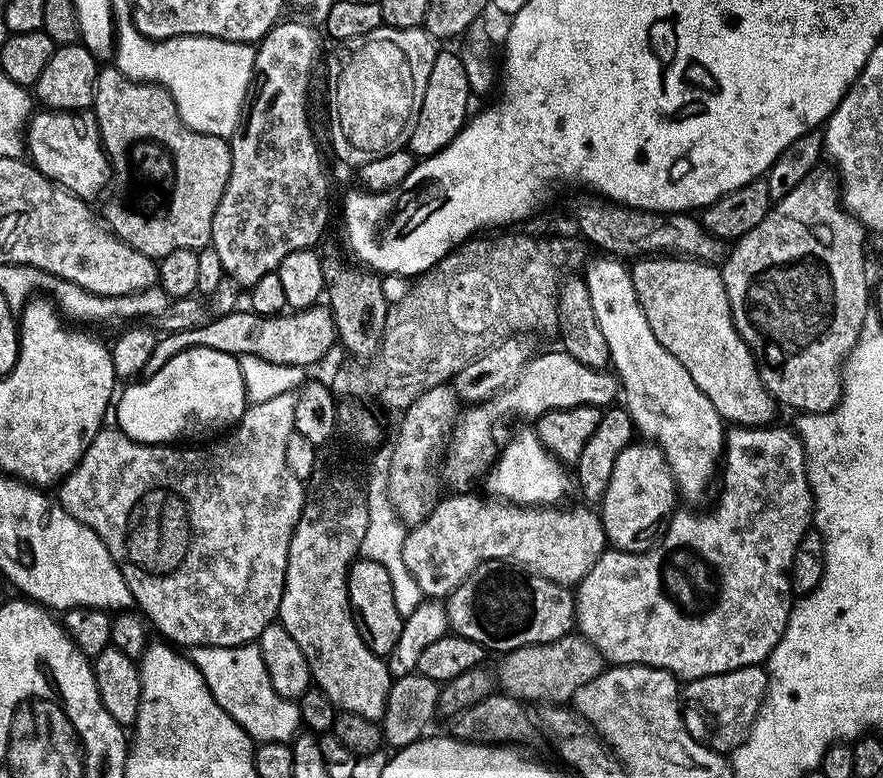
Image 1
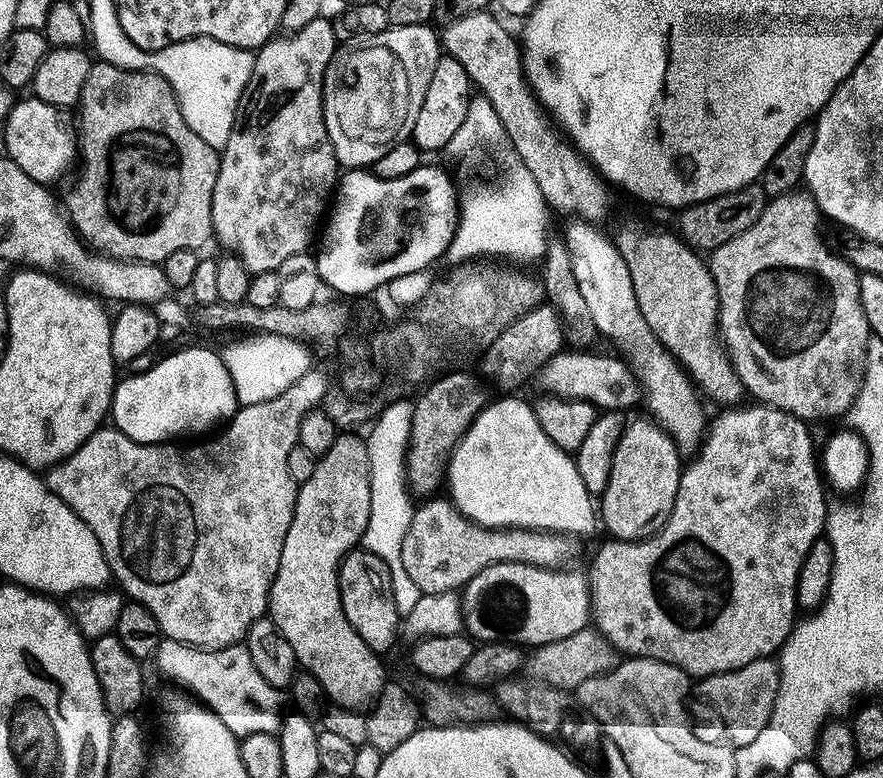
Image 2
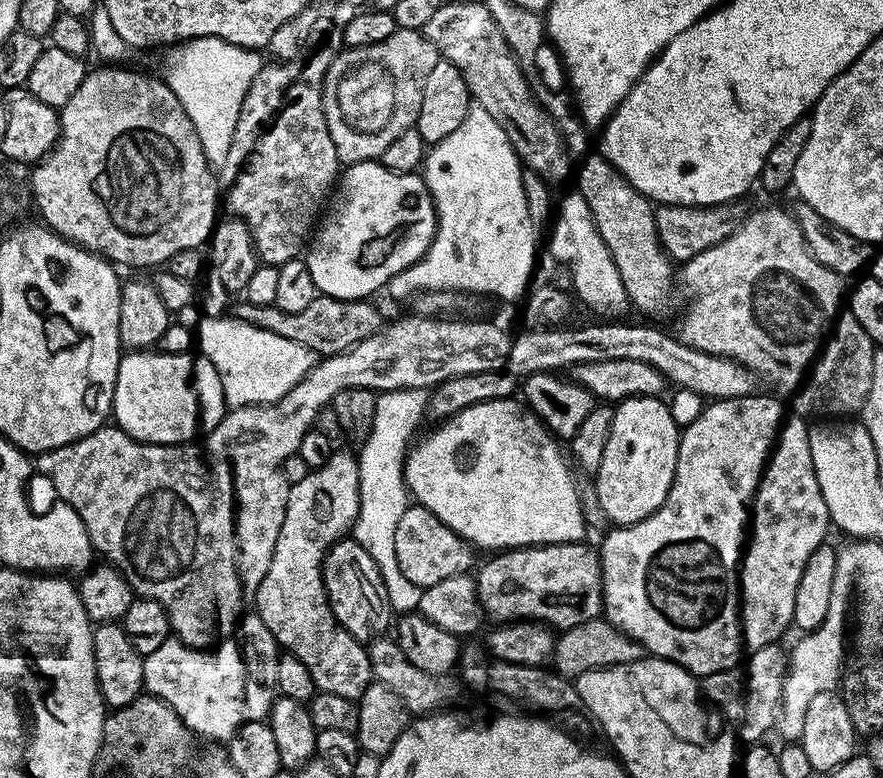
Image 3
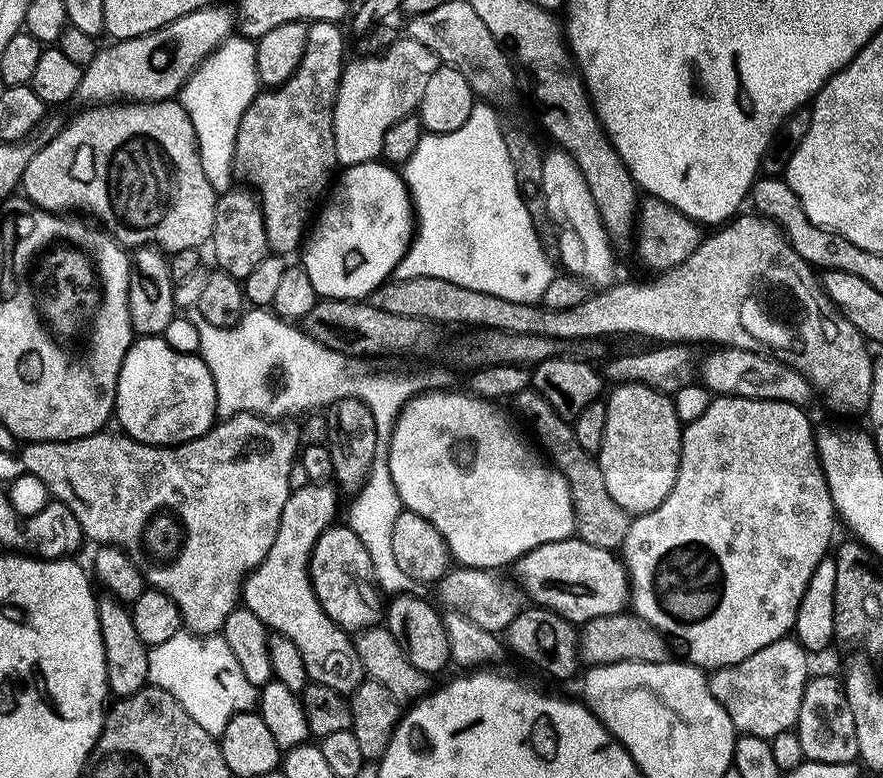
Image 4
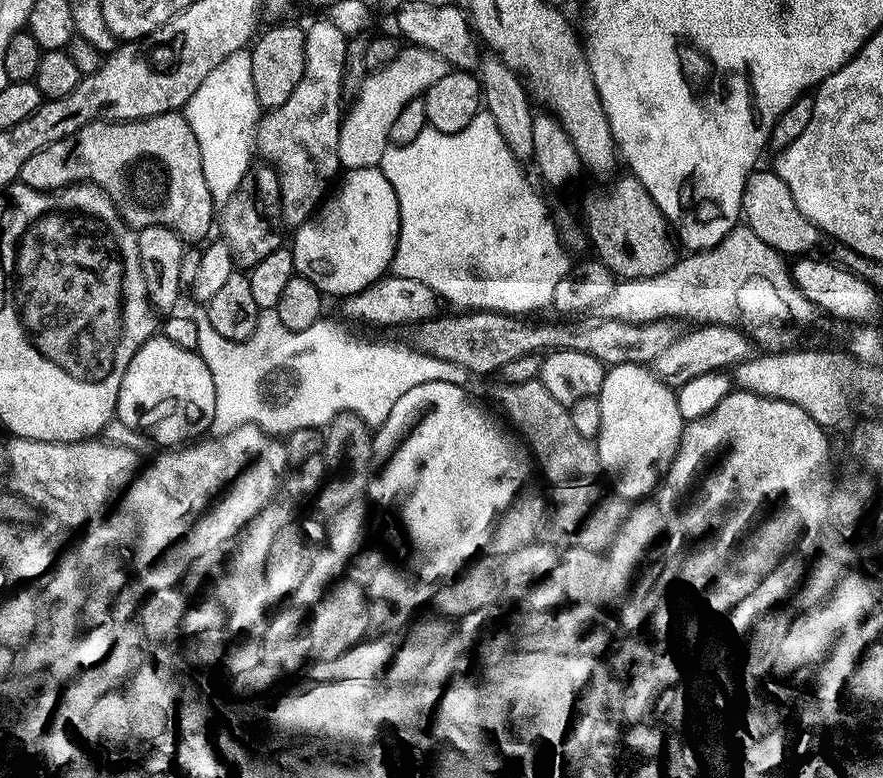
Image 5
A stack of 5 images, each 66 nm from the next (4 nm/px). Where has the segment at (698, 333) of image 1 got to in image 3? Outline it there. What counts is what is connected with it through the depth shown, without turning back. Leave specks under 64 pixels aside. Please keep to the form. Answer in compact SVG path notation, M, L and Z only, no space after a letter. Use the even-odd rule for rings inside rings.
M599 154L586 157L581 164L579 161L574 172L574 180L575 176L575 187L582 194L582 198L586 198L598 234L602 242L606 242L606 250L610 250L614 258L614 266L618 266L618 278L622 278L622 286L628 295L629 305L633 309L636 307L638 311L645 312L648 315L645 317L652 318L655 312L660 312L667 306L668 299L672 296L672 280L674 284L674 272L672 276L674 261L664 251L660 244L659 234L656 233L653 201L643 196L605 156Z

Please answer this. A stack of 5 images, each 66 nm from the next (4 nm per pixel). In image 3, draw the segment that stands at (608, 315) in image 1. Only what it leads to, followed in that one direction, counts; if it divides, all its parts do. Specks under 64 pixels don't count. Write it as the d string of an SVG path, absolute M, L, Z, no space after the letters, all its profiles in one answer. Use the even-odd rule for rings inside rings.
M572 190L569 196L558 200L554 212L554 223L550 228L550 245L552 252L568 267L572 275L572 284L576 287L575 295L588 308L596 312L620 312L629 307L628 295L622 286L622 278L618 278L618 266L614 266L614 258L610 250L606 250L606 242L596 229L592 211L588 208L586 198L582 198L579 190Z

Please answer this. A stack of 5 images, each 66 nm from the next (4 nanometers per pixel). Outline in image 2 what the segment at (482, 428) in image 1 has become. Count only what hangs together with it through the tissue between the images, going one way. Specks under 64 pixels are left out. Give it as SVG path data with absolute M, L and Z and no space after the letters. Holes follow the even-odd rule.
M561 350L555 356L549 356L544 365L540 367L538 381L545 393L561 396L567 400L585 400L594 405L598 410L629 410L642 400L642 389L638 378L632 373L632 368L627 360L619 355L599 356L596 350Z

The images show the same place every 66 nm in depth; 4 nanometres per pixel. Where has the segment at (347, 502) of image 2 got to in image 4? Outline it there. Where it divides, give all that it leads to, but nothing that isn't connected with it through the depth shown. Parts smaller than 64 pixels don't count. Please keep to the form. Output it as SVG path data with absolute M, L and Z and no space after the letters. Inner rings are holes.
M331 483L302 486L302 490L289 491L286 506L282 506L282 518L278 522L278 534L266 554L266 558L244 582L243 607L250 609L275 635L290 638L306 662L311 683L330 686L336 692L351 694L366 678L362 662L356 653L353 637L340 628L322 610L308 577L308 563L316 540L330 527L336 516L338 492Z

